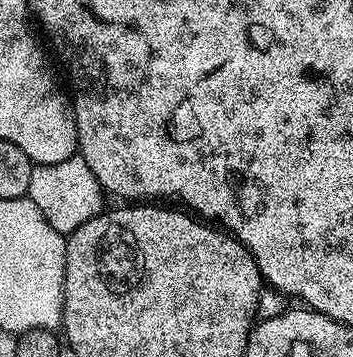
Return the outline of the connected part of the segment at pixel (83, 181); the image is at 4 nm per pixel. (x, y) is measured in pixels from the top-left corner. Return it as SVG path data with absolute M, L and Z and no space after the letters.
M78 153L65 161L32 166L26 198L32 199L37 209L41 209L45 221L49 221L49 225L53 225L53 229L57 229L57 233L65 237L85 225L85 221L100 214L105 207L103 186L97 181L97 177L93 177L93 169L89 169L87 162Z

